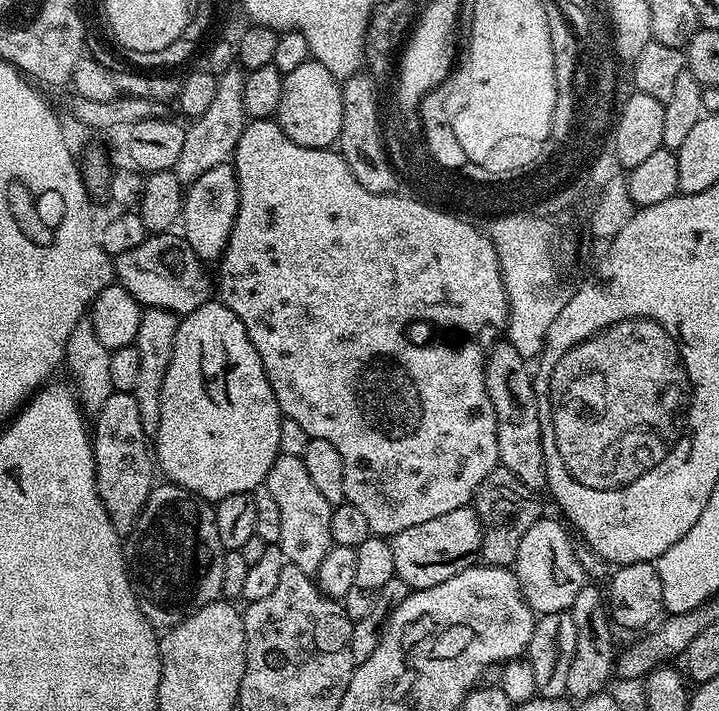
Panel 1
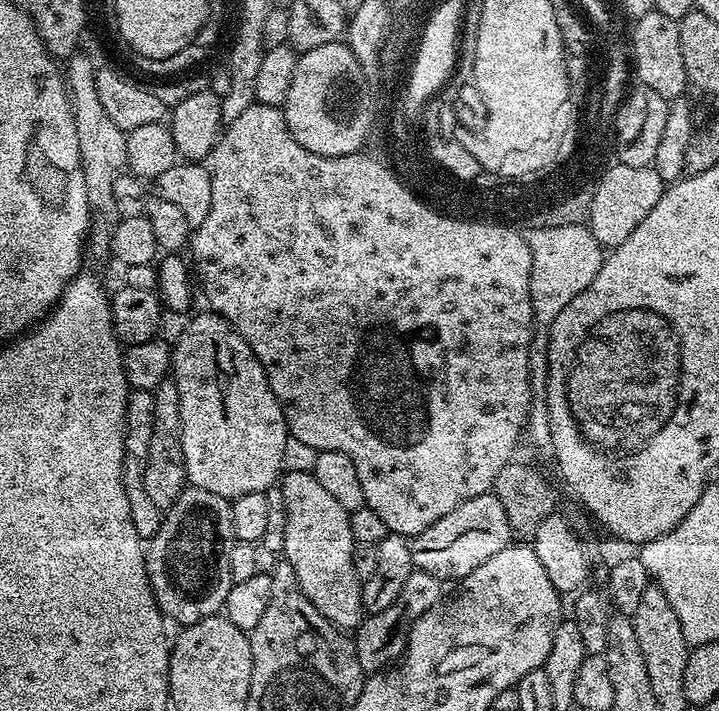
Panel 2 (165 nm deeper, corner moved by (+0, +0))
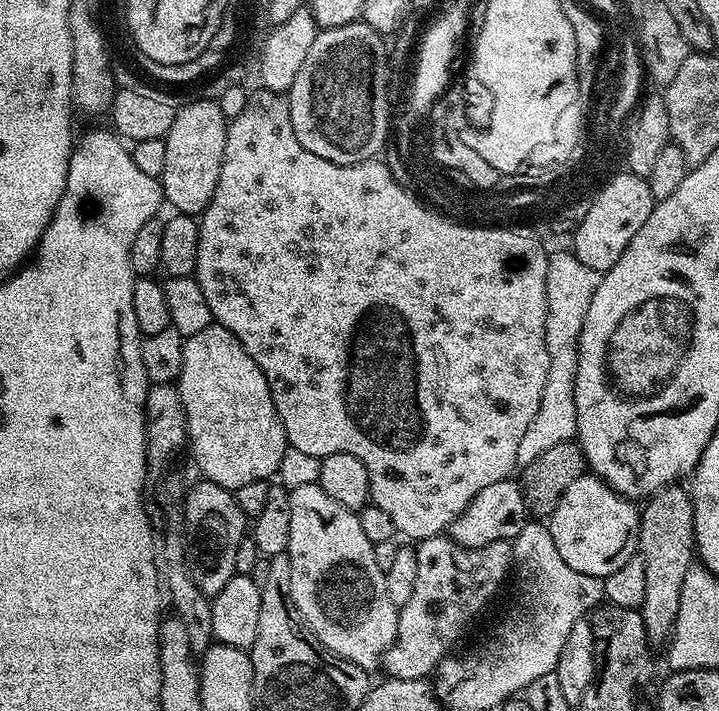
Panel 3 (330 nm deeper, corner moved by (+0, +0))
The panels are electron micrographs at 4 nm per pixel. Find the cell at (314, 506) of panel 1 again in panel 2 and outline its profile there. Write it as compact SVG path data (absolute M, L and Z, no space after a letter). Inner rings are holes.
M284 472L278 487L282 490L286 514L286 542L282 556L290 566L294 566L294 574L298 578L302 594L306 594L308 601L337 628L341 630L359 628L360 621L364 619L366 613L360 593L362 581L354 574L352 551L356 549L357 543L350 534L348 511L318 483L318 478L311 472Z

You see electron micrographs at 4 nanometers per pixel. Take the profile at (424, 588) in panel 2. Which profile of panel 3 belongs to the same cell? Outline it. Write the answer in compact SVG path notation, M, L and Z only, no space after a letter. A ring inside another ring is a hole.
M441 534L439 536L431 536L428 540L419 541L415 545L416 557L418 558L418 574L414 578L414 594L410 594L410 599L402 605L399 605L398 611L400 617L398 618L398 630L394 642L386 650L384 659L382 661L382 668L391 679L393 680L423 680L431 677L435 673L436 667L439 666L444 660L445 656L453 651L452 648L456 644L456 639L471 626L476 620L476 615L495 598L500 592L500 587L504 584L504 579L508 576L508 571L513 571L513 545L506 540L499 540L498 542L490 542L489 544L480 544L476 548L469 548L451 538L447 535Z

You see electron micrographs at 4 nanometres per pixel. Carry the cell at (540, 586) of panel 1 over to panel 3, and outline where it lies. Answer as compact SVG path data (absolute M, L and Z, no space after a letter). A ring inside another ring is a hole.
M585 474L570 482L570 486L566 486L566 494L562 494L558 506L547 517L546 523L563 561L579 573L601 578L614 574L614 570L619 570L625 562L630 562L632 556L637 555L640 547L640 508L628 497L619 496L595 474Z

